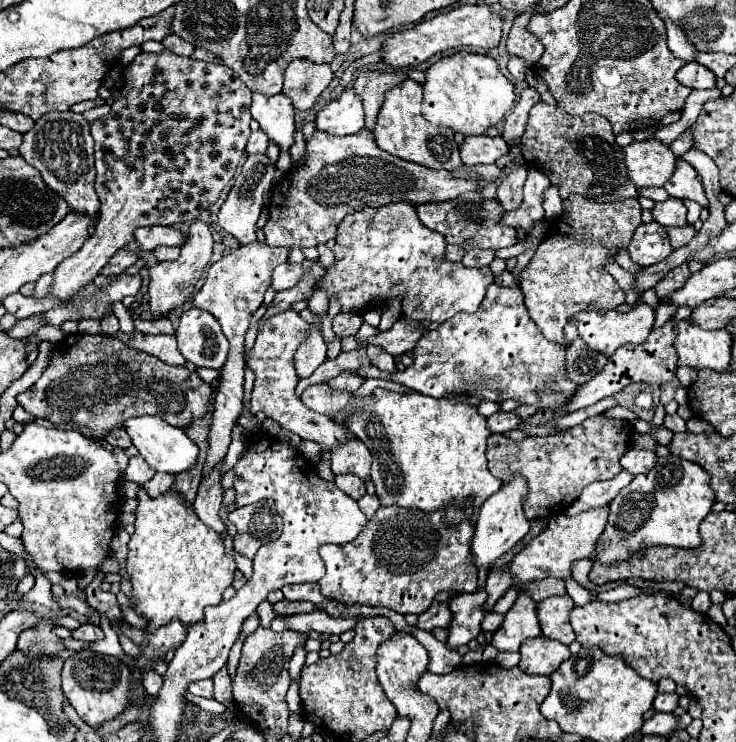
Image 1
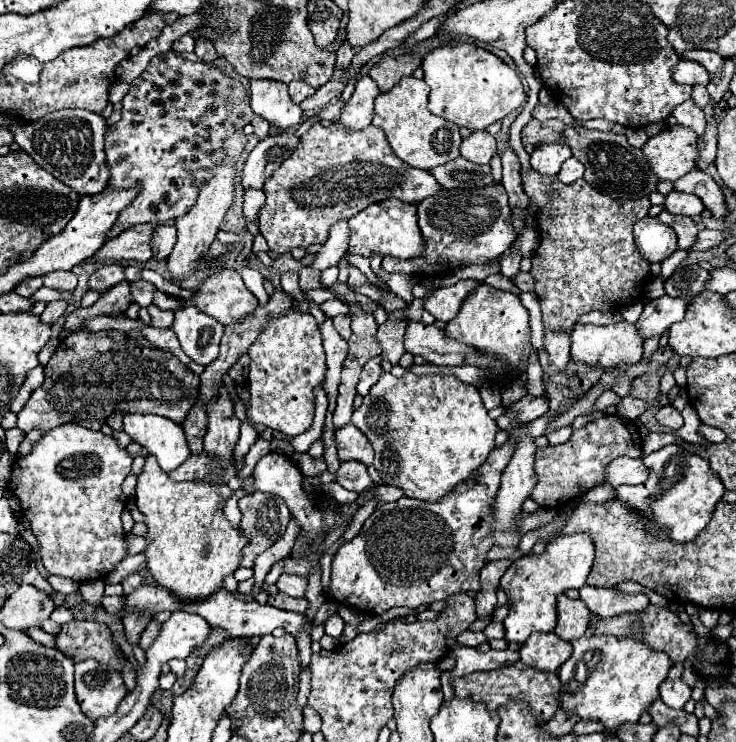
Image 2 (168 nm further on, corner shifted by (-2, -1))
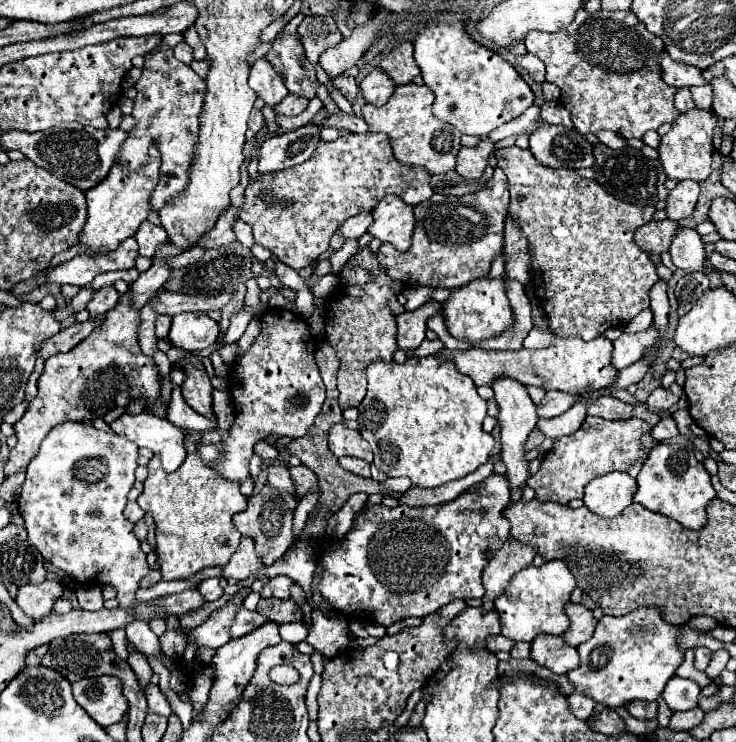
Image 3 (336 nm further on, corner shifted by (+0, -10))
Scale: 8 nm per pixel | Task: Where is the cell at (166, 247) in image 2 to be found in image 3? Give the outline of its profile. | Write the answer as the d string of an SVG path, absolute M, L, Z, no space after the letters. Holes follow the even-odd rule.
M148 220L142 222L142 226L140 226L138 232L134 234L134 238L136 238L138 246L140 246L138 252L140 252L142 256L146 256L146 258L152 258L154 252L156 252L156 248L168 240L166 230L164 230L162 226L156 226L156 224L148 222Z

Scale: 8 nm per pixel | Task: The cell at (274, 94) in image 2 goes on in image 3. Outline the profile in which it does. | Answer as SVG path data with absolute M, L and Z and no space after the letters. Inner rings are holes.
M258 58L258 60L252 64L250 88L252 88L268 106L276 106L278 102L282 102L282 98L288 96L288 88L284 86L284 82L282 82L282 78L278 76L278 72L266 62L266 58Z

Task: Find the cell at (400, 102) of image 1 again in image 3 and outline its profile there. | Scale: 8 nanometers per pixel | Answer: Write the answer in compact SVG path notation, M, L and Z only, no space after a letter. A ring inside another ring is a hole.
M410 82L398 86L384 106L366 104L362 108L362 116L368 122L370 132L388 134L398 162L424 166L428 168L430 174L444 174L456 168L456 156L460 152L460 132L454 126L434 118L432 102L434 102L434 94L426 84L418 86Z

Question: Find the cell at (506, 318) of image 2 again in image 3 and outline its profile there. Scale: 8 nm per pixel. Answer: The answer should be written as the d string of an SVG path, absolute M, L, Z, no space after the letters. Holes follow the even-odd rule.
M484 276L484 278L476 278L466 286L456 288L450 294L450 298L444 302L442 318L446 322L448 332L458 340L466 340L474 344L486 338L500 336L504 330L508 330L514 324L512 308L506 296L506 280Z

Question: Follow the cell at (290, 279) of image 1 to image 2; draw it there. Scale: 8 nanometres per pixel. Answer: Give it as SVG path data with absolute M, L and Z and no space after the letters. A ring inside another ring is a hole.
M338 221L336 225L332 225L328 241L320 247L310 267L316 271L324 271L328 267L338 265L342 255L348 251L348 237L350 237L350 229L346 221Z

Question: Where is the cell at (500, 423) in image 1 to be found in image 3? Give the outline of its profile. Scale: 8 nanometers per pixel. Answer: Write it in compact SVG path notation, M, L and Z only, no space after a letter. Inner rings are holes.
M546 392L544 400L538 406L538 416L540 418L554 418L564 414L568 408L576 404L576 394L566 394L566 392Z

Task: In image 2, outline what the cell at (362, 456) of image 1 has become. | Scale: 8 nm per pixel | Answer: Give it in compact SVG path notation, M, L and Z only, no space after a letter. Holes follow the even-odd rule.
M344 425L336 429L336 447L338 447L338 459L342 461L360 461L366 467L372 465L374 449L370 441L360 433L354 425Z

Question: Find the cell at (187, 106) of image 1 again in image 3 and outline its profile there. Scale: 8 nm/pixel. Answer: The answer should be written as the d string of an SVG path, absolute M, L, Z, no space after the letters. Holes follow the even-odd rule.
M162 42L158 44L158 48L152 50L152 54L146 54L144 60L146 62L142 68L142 78L136 84L138 94L132 112L132 116L136 118L136 128L128 132L128 138L118 154L118 164L122 164L128 170L144 166L148 162L148 146L156 142L162 154L162 166L160 166L160 182L150 202L158 212L188 184L188 168L194 158L194 146L198 144L198 122L200 122L198 118L204 104L206 84L190 66L174 58L172 48L162 48Z

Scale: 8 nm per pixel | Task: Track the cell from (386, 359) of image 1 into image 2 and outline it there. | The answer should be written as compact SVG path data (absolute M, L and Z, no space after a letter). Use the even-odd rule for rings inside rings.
M406 319L402 321L386 321L384 325L380 325L376 339L378 345L382 347L382 359L390 361L392 365L398 365L400 357L404 355L404 345L402 345L402 337L404 337L404 329L406 329Z

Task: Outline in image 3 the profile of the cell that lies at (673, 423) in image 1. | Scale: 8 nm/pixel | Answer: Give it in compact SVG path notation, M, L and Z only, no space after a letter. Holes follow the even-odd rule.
M662 418L654 428L652 428L652 438L656 440L656 442L664 442L664 440L670 440L670 438L674 438L674 436L678 436L678 428L676 428L676 422L674 422L674 418Z

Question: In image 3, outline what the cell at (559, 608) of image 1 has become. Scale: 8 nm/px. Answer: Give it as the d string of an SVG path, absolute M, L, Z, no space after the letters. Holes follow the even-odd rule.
M568 602L566 604L566 614L570 618L570 628L562 634L564 642L570 644L570 646L580 646L582 642L590 640L592 634L594 634L594 628L596 628L596 618L592 616L592 610L586 608L584 604L572 604Z

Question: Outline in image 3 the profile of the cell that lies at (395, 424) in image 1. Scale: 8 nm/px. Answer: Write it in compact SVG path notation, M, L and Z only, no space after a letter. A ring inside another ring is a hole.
M438 354L424 358L408 358L404 364L398 362L372 362L366 370L368 374L368 394L358 406L360 434L366 438L374 450L374 464L386 476L408 476L414 486L436 488L444 482L464 478L482 466L492 448L492 434L482 430L482 420L486 416L486 400L476 394L472 378L460 374L454 364L442 360Z

